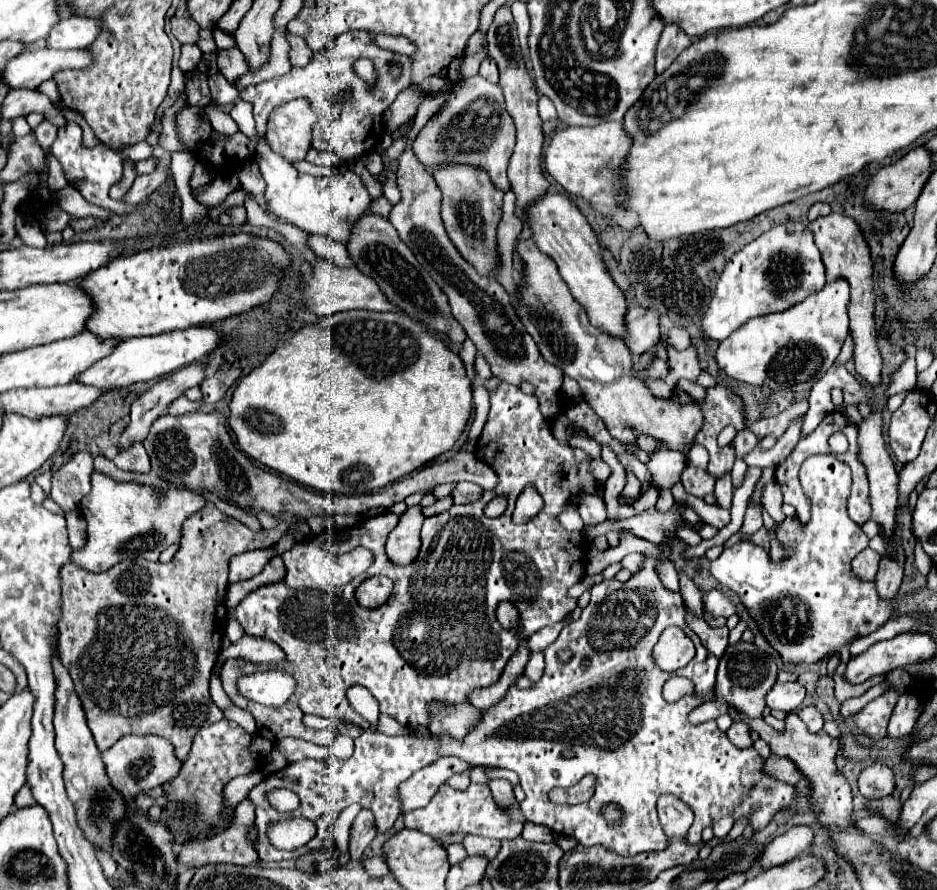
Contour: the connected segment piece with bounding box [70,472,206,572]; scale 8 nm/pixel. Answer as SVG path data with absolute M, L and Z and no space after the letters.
M94 472L92 490L80 502L80 512L88 522L86 544L82 550L70 554L70 562L88 572L104 572L122 560L138 556L156 562L166 546L178 542L180 524L194 512L202 510L206 500L204 496L188 488L168 488L158 490L164 494L162 504L158 504L154 492L156 488L152 486L142 486L134 482L116 482L100 472Z

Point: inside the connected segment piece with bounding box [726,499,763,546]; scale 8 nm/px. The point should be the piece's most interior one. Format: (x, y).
(753, 521)

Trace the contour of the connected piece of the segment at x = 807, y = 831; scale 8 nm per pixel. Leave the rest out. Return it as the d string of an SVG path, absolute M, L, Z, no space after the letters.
M792 826L788 832L776 836L772 844L764 850L764 860L760 860L760 868L766 870L770 866L784 864L788 860L794 860L798 854L808 852L810 844L814 840L814 832L810 826Z

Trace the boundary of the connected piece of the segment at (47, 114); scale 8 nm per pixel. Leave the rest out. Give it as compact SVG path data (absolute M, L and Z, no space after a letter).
M8 90L2 104L2 118L18 118L30 112L40 112L48 122L56 126L66 124L62 110L58 110L50 98L38 90Z

